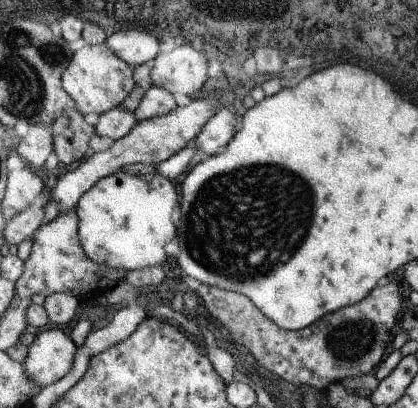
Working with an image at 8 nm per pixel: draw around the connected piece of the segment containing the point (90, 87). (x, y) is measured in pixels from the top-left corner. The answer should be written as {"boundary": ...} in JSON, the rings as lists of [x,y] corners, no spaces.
{"boundary":[[[108,41],[103,44],[87,44],[75,52],[75,58],[64,74],[63,84],[74,99],[74,106],[83,111],[84,115],[98,113],[100,116],[122,106],[137,86],[134,69],[109,46]]]}

